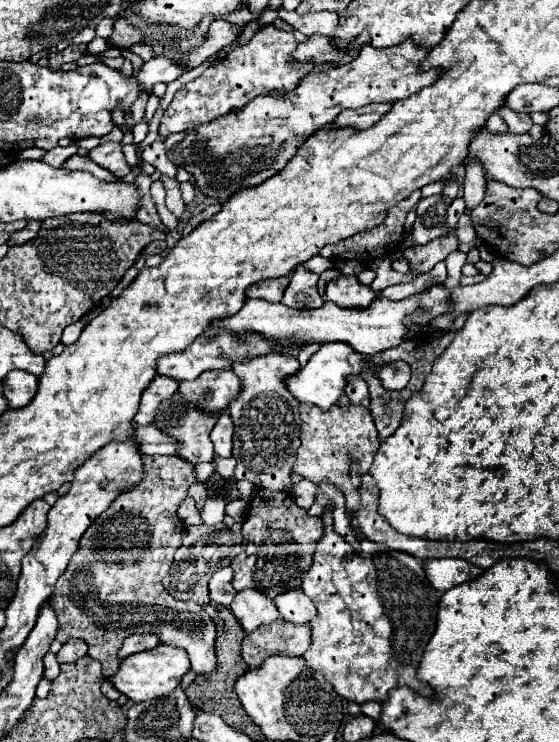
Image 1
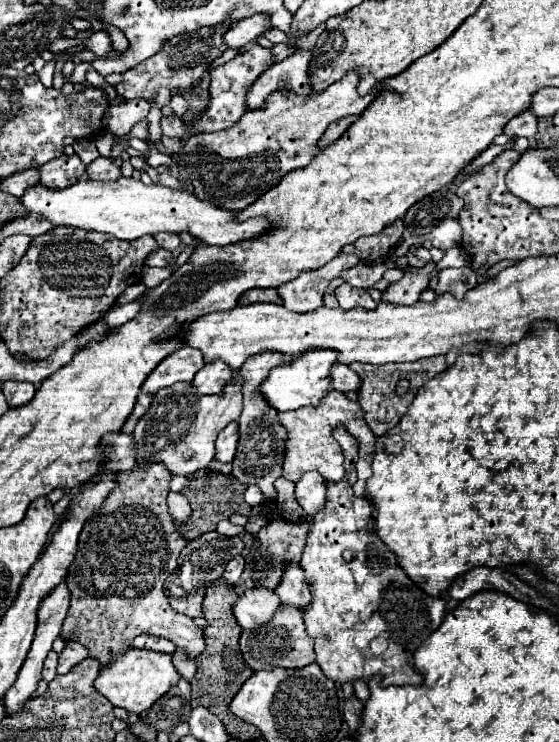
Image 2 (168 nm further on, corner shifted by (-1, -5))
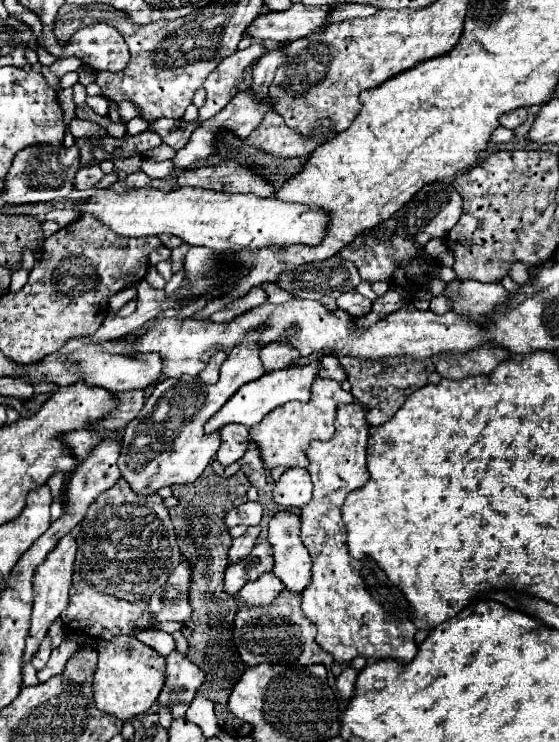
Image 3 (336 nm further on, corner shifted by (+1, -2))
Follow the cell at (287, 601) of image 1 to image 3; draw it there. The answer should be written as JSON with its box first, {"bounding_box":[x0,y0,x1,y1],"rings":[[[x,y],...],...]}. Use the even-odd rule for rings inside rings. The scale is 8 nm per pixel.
{"bounding_box":[268,512,312,592],"rings":[[[276,512],[268,524],[268,542],[274,550],[276,578],[292,592],[302,592],[310,584],[312,560],[300,542],[300,518],[290,512]]]}

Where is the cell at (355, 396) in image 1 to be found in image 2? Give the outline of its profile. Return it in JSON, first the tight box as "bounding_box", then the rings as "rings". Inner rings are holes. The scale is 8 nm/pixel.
{"bounding_box":[330,363,360,393],"rings":[[[336,363],[334,369],[330,371],[330,377],[332,377],[332,383],[334,383],[334,389],[336,391],[342,391],[342,393],[348,393],[348,391],[356,391],[360,389],[360,377],[348,367],[348,365],[342,365],[342,363]]]}

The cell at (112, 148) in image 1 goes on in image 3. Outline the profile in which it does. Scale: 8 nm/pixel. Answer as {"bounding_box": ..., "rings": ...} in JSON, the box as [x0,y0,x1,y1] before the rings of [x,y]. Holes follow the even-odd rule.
{"bounding_box":[74,166,102,190],"rings":[[[90,166],[90,168],[80,168],[74,176],[74,188],[76,190],[86,190],[92,188],[100,178],[102,178],[102,170],[98,166]]]}

